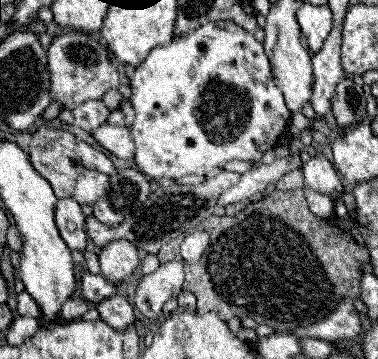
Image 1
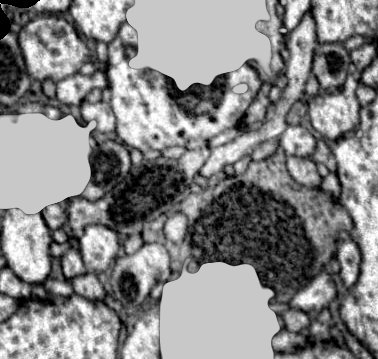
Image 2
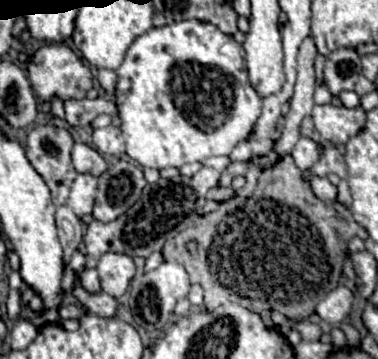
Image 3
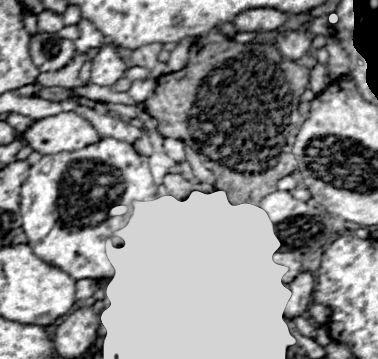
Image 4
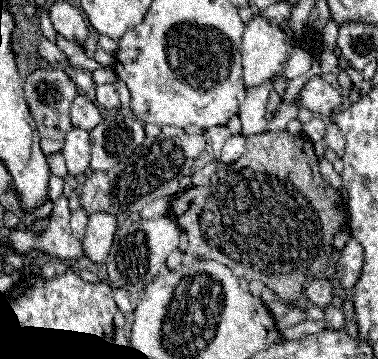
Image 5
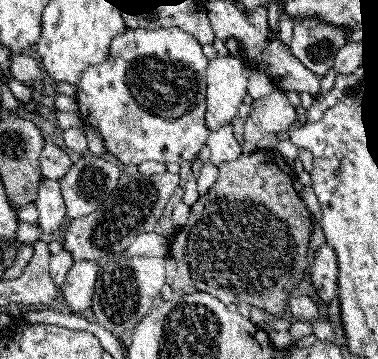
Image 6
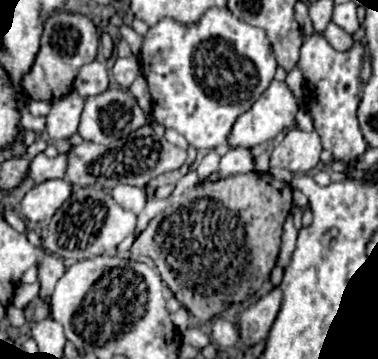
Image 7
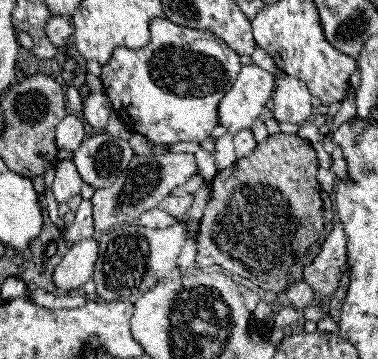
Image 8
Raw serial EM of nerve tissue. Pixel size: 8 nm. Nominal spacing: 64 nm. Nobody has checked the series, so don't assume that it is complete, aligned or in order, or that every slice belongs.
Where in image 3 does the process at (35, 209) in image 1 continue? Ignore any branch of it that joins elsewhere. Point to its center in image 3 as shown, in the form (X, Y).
(15, 190)

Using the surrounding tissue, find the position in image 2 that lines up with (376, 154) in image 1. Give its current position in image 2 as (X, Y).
(356, 117)

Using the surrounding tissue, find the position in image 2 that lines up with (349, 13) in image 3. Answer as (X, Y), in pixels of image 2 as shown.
(345, 4)

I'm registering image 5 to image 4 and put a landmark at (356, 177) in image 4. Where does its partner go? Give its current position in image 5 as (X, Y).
(175, 326)

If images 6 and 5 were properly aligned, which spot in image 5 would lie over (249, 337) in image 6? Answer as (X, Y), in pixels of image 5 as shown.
(254, 318)

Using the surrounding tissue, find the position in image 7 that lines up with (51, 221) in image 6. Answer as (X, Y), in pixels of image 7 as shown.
(58, 128)

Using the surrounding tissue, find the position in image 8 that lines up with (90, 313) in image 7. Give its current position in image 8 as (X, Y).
(180, 340)

